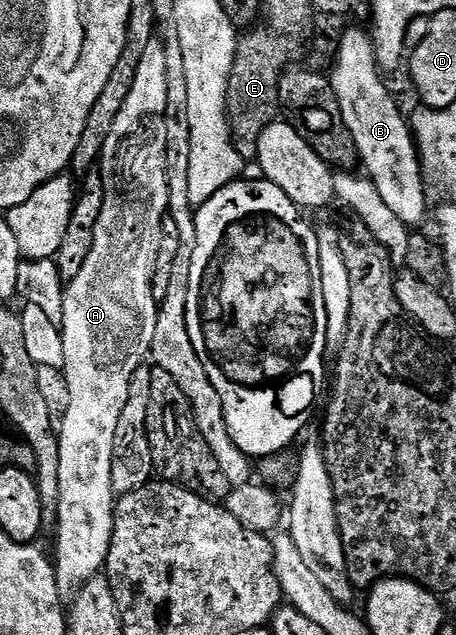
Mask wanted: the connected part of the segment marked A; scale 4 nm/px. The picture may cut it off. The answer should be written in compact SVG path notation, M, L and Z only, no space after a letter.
M153 37L151 44L147 44L147 52L143 52L143 60L139 60L139 68L135 72L135 84L131 84L131 92L127 95L127 100L123 108L119 111L119 116L115 116L115 124L111 128L111 136L107 136L107 144L103 144L103 152L99 159L99 167L103 178L103 208L99 214L99 220L94 232L94 246L91 248L90 255L87 256L83 268L79 269L77 275L68 279L67 285L63 290L63 297L60 306L63 308L63 324L61 325L61 335L63 336L63 356L65 357L64 375L67 380L67 392L69 393L69 403L65 417L60 419L59 433L59 508L57 509L57 558L55 554L55 569L57 572L57 583L62 595L69 596L81 589L86 582L98 577L104 571L105 561L111 548L111 536L113 535L113 512L115 509L115 495L113 492L113 449L117 439L117 429L119 428L119 416L123 416L123 408L129 399L129 385L133 379L133 374L150 357L155 340L155 324L157 323L157 311L159 309L159 298L155 293L155 275L157 272L157 257L161 251L161 229L163 220L169 213L169 185L167 184L167 124L165 123L165 109L169 107L169 97L167 96L167 70L171 61L171 55L165 51L165 46L161 43L160 37Z

